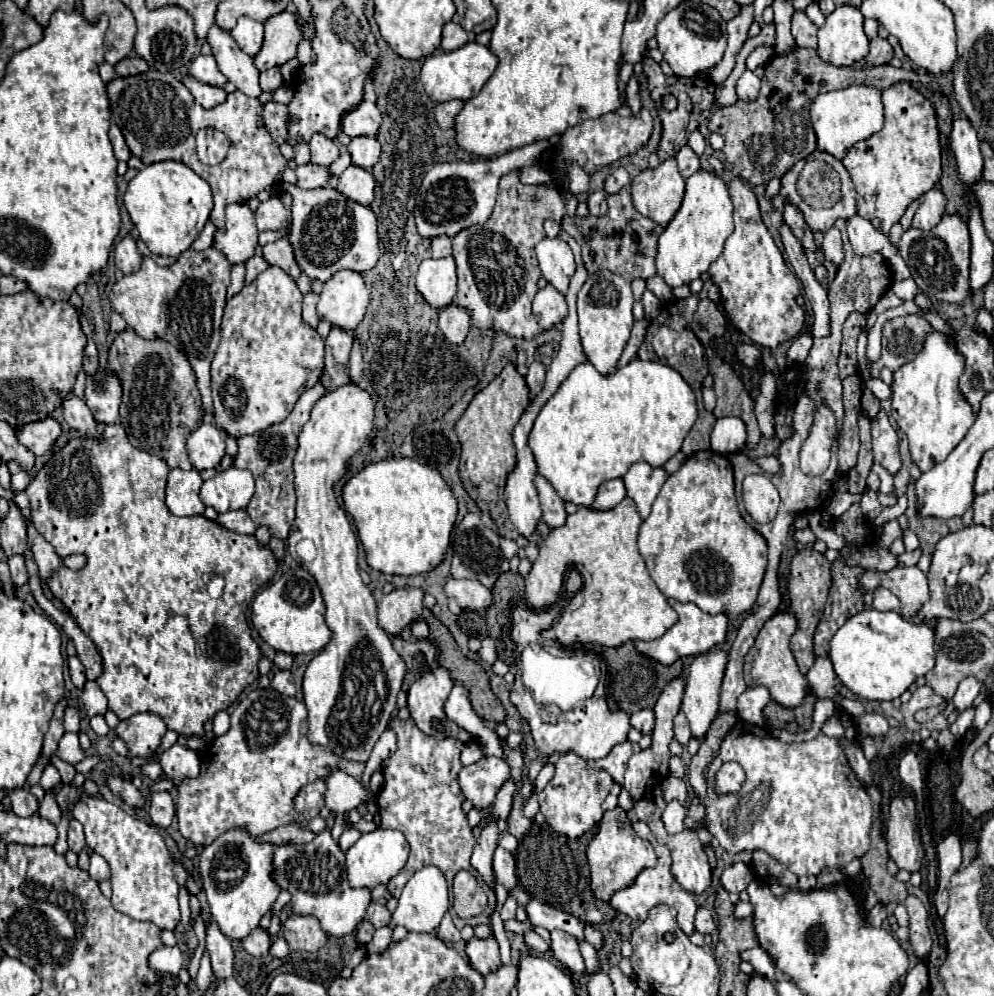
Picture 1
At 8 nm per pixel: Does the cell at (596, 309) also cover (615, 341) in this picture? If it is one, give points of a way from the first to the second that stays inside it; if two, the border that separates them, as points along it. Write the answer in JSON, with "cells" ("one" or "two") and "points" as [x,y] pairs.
{"cells":"one","points":[[609,331]]}

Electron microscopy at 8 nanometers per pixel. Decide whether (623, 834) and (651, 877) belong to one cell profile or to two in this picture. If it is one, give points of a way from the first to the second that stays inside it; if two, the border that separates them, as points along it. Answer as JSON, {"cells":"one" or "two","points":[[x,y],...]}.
{"cells":"two","points":[[615,894],[618,890],[633,884],[636,876],[642,870],[656,865],[657,856],[653,844],[650,844],[648,840],[640,838],[636,832]]}

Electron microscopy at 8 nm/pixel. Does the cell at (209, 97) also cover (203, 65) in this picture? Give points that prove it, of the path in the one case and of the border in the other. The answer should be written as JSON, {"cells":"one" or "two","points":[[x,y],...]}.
{"cells":"two","points":[[185,73],[187,75],[193,76],[195,79],[201,80],[203,83],[210,84],[210,86],[224,87]]}

